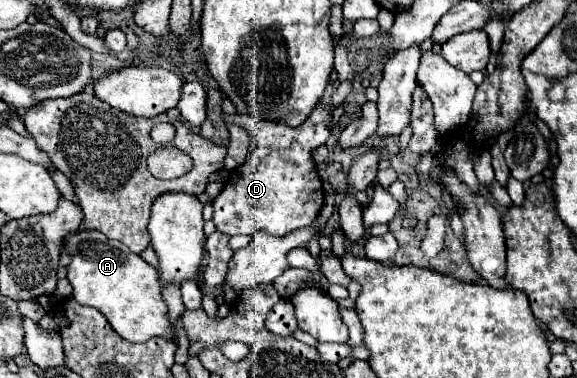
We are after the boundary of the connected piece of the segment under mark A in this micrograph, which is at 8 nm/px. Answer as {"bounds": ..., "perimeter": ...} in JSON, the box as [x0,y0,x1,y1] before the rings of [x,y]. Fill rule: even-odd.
{"bounds":[64,231,174,343],"perimeter":[[[78,231],[66,239],[64,249],[72,255],[68,279],[74,287],[72,295],[80,305],[96,307],[112,325],[112,329],[130,343],[144,343],[152,337],[174,339],[168,319],[168,305],[160,293],[158,271],[140,255],[132,253],[124,243],[108,239],[100,231]]]}

